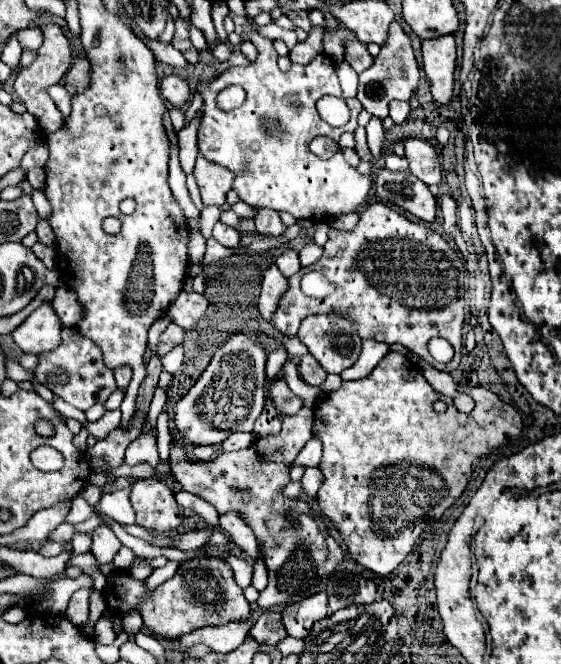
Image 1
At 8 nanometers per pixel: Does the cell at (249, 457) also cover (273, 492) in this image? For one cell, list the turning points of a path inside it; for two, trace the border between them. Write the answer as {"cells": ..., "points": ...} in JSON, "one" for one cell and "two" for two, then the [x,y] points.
{"cells":"one","points":[[259,492]]}

